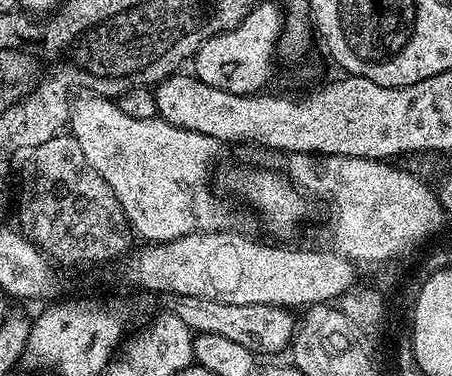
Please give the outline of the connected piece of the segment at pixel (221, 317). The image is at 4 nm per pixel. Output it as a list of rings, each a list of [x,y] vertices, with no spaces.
[[[177,293],[164,298],[164,308],[174,313],[179,319],[198,334],[210,333],[223,335],[223,339],[232,339],[234,343],[243,343],[254,355],[277,353],[280,349],[288,350],[293,343],[295,317],[283,305],[264,305],[263,303],[215,303],[215,299],[198,297],[180,297]]]

